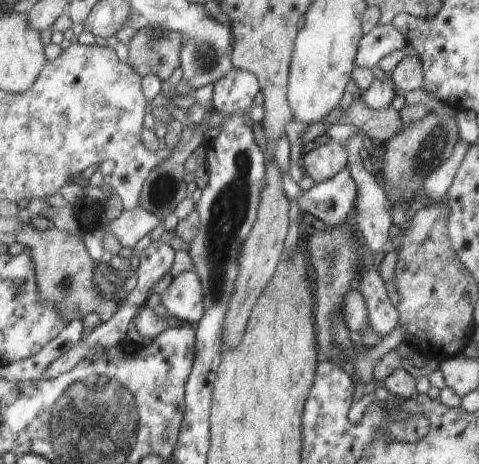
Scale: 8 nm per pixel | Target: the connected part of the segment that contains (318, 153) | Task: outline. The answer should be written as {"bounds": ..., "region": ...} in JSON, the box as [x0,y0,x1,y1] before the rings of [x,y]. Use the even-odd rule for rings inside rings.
{"bounds":[300,140,348,182],"region":[[[333,140],[324,145],[309,146],[300,162],[305,175],[313,178],[314,182],[323,182],[348,167],[348,147],[345,142],[336,143]]]}

